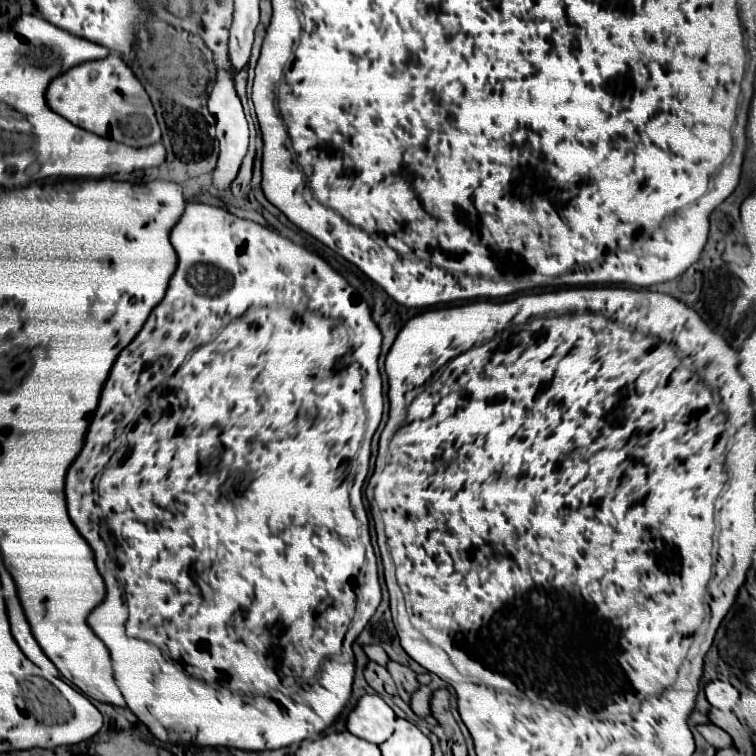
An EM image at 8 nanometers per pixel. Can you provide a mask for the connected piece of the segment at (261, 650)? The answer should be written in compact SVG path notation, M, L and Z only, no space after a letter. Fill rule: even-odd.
M189 203L185 207L185 213L181 215L181 219L171 231L171 243L177 251L179 265L175 275L169 281L167 295L151 311L139 335L117 357L109 373L109 379L103 387L99 407L89 425L85 445L67 471L65 495L67 495L69 517L75 523L77 531L85 537L85 541L95 551L97 569L103 575L107 585L105 601L89 613L87 621L95 631L95 635L107 645L111 653L113 677L125 695L127 707L139 717L141 723L149 727L149 731L159 741L211 745L211 747L221 745L221 747L235 747L245 751L263 751L263 749L281 749L287 745L299 745L301 741L311 739L321 731L325 731L343 711L347 699L351 697L351 685L355 673L355 655L353 655L352 645L381 603L381 587L377 579L377 557L369 537L369 518L363 504L362 490L369 471L372 437L383 415L382 380L377 367L377 357L381 353L383 337L379 327L371 319L371 311L367 303L357 297L355 289L339 273L335 273L315 253L277 235L277 231L273 228L257 225L247 219L239 219L233 213L211 205ZM267 429L279 429L277 447L275 447L275 439L263 441L263 445L255 449L255 465L263 465L263 469L255 469L255 473L251 473L251 457L247 457L247 453L251 453L251 441L255 441L255 437L263 437ZM99 473L103 475L99 481L99 505L95 505L93 479ZM101 515L105 515L105 527L113 535L117 573L115 573L115 561L109 557L105 541L99 535ZM119 583L125 589L127 605L131 605L129 621L127 621L127 605L123 605L123 589L119 589Z

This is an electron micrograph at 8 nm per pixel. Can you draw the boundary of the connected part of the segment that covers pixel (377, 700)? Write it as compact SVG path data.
M363 695L347 717L347 731L381 745L391 737L395 719L393 709L379 695Z

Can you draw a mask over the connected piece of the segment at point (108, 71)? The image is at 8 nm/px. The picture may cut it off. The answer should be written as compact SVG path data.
M111 53L103 61L77 65L53 79L47 89L47 103L55 113L63 115L77 127L125 145L147 147L161 141L161 129L151 99L143 83L117 53Z

